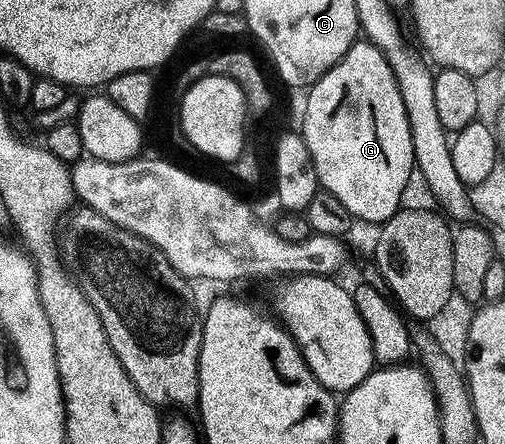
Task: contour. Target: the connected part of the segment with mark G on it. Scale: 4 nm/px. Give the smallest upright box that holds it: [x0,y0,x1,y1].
[302,39,416,223]

